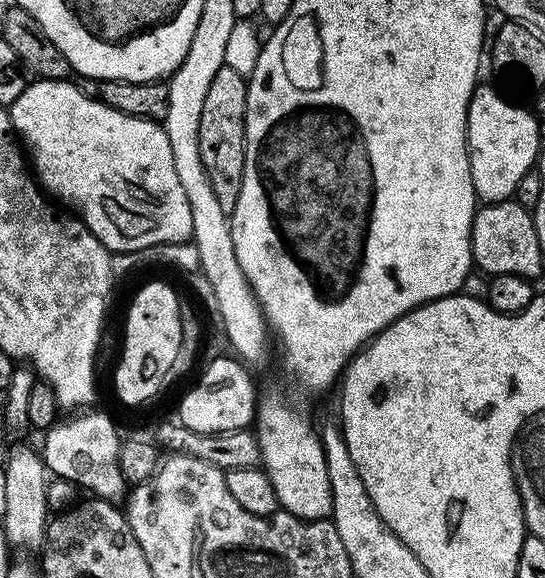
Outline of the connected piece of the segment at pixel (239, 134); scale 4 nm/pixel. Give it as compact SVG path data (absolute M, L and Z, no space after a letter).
M224 66L217 70L209 94L205 94L205 110L201 110L201 158L207 167L217 202L229 214L235 209L243 185L243 163L247 153L247 80Z

